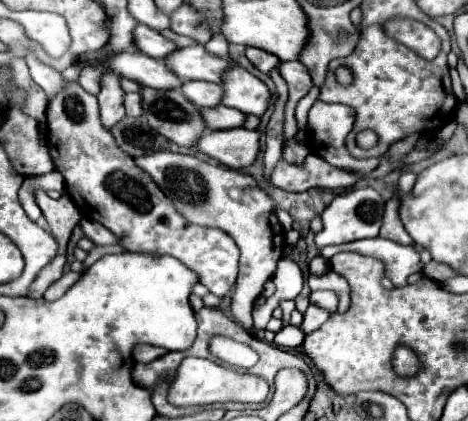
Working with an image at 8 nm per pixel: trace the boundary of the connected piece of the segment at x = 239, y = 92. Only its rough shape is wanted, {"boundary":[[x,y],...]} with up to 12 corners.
{"boundary":[[238,65],[224,71],[222,105],[260,117],[268,87]]}

